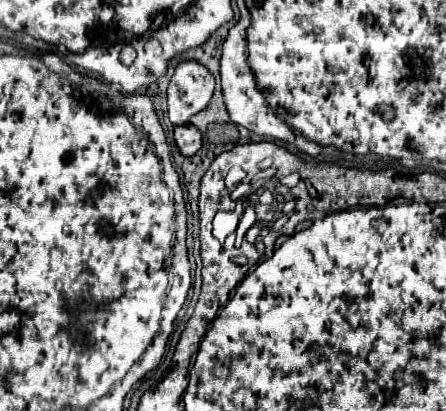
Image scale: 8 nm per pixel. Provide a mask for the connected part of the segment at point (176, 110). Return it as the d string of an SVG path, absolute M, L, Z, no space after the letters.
M183 62L175 68L175 76L167 88L167 104L169 104L169 120L173 126L189 124L191 116L201 112L215 88L215 78L211 72L199 62Z

